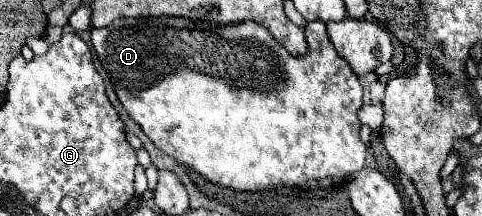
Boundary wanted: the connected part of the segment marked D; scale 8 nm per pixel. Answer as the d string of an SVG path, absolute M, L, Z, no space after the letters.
M161 16L161 18L117 18L105 28L91 30L91 44L99 56L101 66L109 74L113 88L123 104L123 108L129 112L129 116L141 126L141 130L147 134L147 138L163 150L167 156L175 158L179 164L195 170L203 178L207 178L213 184L221 184L225 188L241 190L241 192L259 192L267 190L271 186L291 186L299 190L313 190L313 188L329 188L341 180L345 180L349 174L363 170L365 164L365 146L359 138L361 124L357 120L357 110L361 108L361 96L363 88L351 72L349 64L335 52L327 28L323 22L309 22L305 26L305 38L309 44L309 54L303 58L291 56L285 48L281 48L271 34L255 22L241 22L241 24L231 24L231 26L221 26L217 28L215 24L209 22L195 22L187 18L173 18L173 16Z

